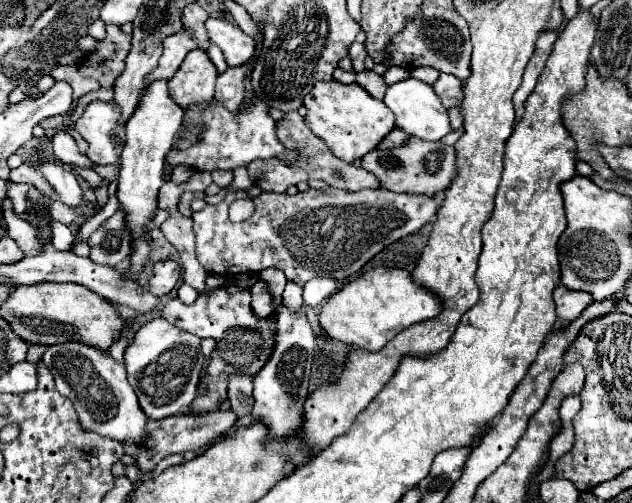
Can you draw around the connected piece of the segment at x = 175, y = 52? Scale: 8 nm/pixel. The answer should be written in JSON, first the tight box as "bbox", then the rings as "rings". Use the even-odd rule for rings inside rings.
{"bbox":[146,29,198,85],"rings":[[[182,29],[182,33],[174,33],[174,35],[168,35],[164,41],[164,53],[160,57],[160,63],[158,67],[148,75],[146,79],[146,85],[156,81],[156,79],[170,79],[176,69],[182,65],[184,57],[192,51],[192,49],[198,49],[196,45],[196,39],[192,37],[192,33],[188,29]]]}

